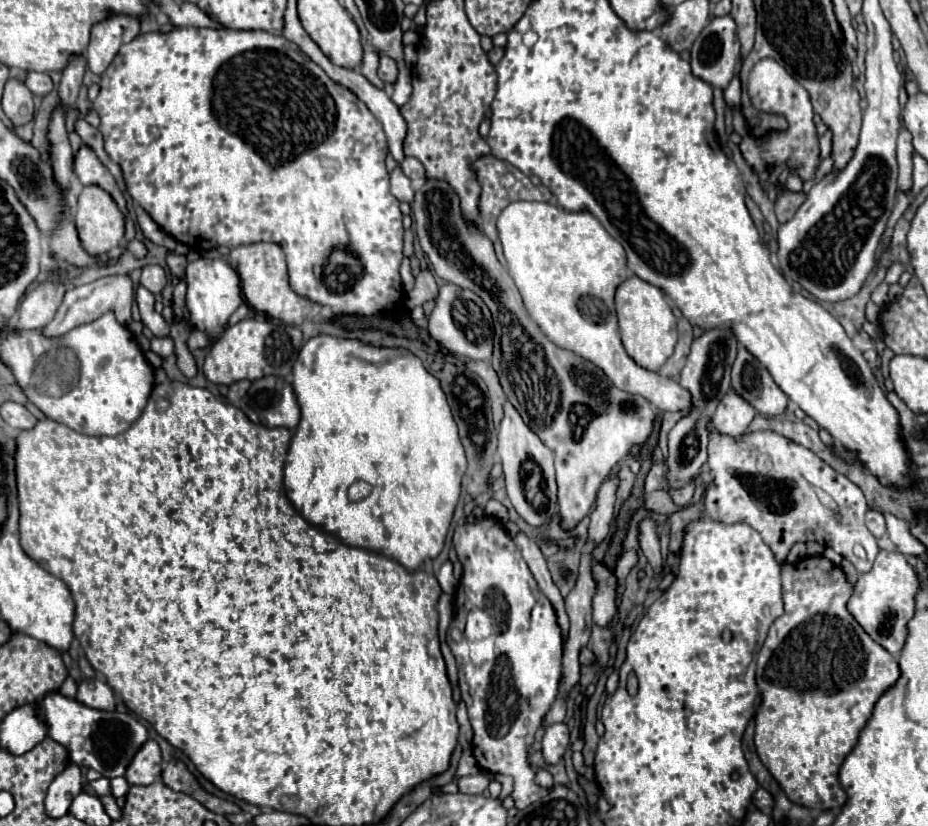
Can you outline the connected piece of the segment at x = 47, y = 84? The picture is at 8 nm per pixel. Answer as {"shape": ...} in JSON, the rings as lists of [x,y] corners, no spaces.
{"shape":[[[29,71],[29,73],[27,73],[25,85],[31,89],[31,93],[41,95],[41,97],[47,95],[47,93],[53,89],[51,77],[49,77],[47,73],[37,73],[37,71]]]}

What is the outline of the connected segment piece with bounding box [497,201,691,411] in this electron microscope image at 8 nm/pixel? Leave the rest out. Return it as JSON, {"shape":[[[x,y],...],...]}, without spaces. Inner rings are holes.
{"shape":[[[513,201],[501,211],[497,231],[509,275],[513,277],[531,319],[551,341],[589,359],[599,369],[607,371],[607,377],[617,389],[643,395],[657,405],[657,409],[685,411],[689,407],[691,397],[679,383],[637,365],[619,339],[613,295],[617,285],[629,277],[625,253],[593,213],[573,213],[541,201]],[[585,295],[601,299],[607,305],[609,313],[601,317],[601,321],[583,315],[579,309],[579,301]]]}

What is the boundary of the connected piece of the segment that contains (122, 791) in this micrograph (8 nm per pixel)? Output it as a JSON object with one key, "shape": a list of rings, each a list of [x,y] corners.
{"shape":[[[115,777],[115,779],[111,779],[111,793],[113,793],[115,797],[125,797],[127,791],[129,791],[129,785],[127,785],[125,777]]]}

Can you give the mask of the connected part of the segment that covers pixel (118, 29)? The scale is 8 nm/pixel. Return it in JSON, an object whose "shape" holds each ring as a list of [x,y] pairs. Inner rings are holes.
{"shape":[[[111,15],[109,19],[93,25],[91,43],[87,47],[85,59],[87,67],[103,75],[109,63],[115,59],[121,45],[131,43],[139,35],[139,19],[127,15]]]}

